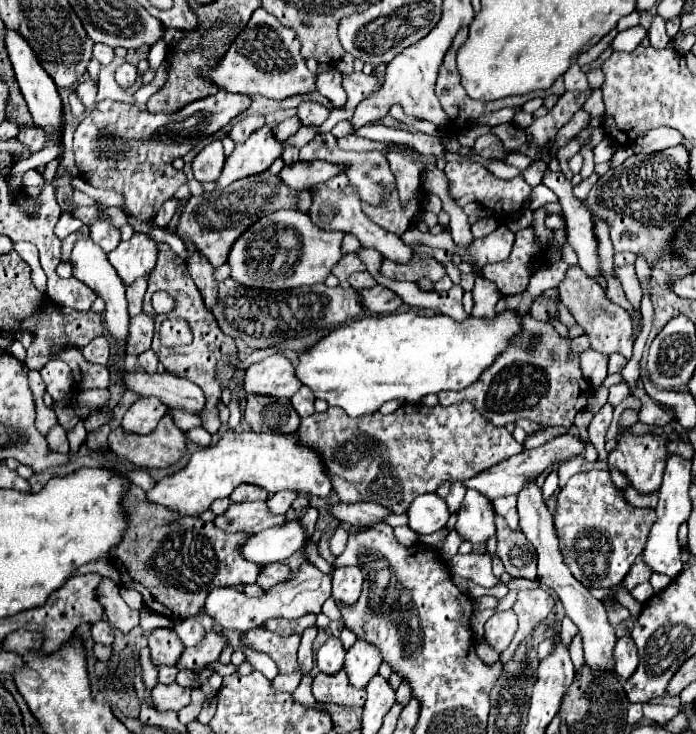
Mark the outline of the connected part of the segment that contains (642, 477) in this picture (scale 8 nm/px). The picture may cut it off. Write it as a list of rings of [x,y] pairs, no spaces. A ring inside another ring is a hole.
[[[625,409],[621,419],[619,419],[619,435],[617,435],[617,447],[609,453],[607,461],[609,467],[615,467],[617,471],[621,471],[623,475],[627,475],[631,487],[635,487],[639,493],[653,493],[659,491],[661,487],[661,479],[663,479],[663,471],[665,471],[665,463],[669,459],[669,451],[667,451],[667,439],[659,437],[657,433],[649,431],[645,435],[631,435],[631,427],[639,421],[637,411],[633,409]]]

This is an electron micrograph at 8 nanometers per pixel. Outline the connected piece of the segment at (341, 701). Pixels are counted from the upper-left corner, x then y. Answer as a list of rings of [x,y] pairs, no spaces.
[[[341,671],[339,675],[315,675],[313,697],[319,703],[335,703],[343,707],[363,707],[365,689],[355,691],[355,687],[347,687],[347,675],[345,671]]]

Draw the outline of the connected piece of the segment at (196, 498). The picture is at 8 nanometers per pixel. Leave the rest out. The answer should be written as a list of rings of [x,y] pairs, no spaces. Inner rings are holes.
[[[227,431],[215,445],[199,449],[191,455],[189,463],[175,475],[163,477],[147,491],[147,501],[163,505],[177,515],[201,515],[209,511],[215,499],[229,497],[241,483],[257,485],[269,493],[283,489],[327,497],[331,491],[331,479],[323,471],[323,461],[317,451],[307,451],[295,443],[295,435],[259,435],[253,431],[235,433]]]

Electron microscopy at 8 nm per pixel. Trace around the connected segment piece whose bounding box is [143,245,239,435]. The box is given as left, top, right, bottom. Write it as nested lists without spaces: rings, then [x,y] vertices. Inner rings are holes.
[[[157,245],[157,249],[159,249],[159,259],[157,259],[157,265],[155,265],[151,277],[149,277],[149,287],[147,287],[147,293],[145,293],[145,299],[143,299],[143,311],[149,313],[149,315],[153,315],[151,295],[155,291],[167,291],[169,295],[175,297],[177,305],[175,305],[173,313],[169,313],[169,315],[157,315],[157,319],[155,319],[157,331],[155,331],[155,337],[153,337],[153,351],[157,353],[159,361],[165,365],[165,369],[169,373],[173,373],[177,377],[183,377],[183,379],[189,379],[189,381],[193,381],[195,385],[199,385],[203,389],[207,401],[205,401],[203,411],[199,411],[197,415],[201,417],[201,425],[213,435],[221,427],[217,405],[221,401],[221,389],[223,389],[221,383],[217,381],[215,369],[217,369],[219,361],[225,361],[231,367],[237,367],[237,361],[239,361],[237,359],[237,347],[235,347],[235,341],[231,337],[225,337],[223,331],[219,331],[219,325],[215,323],[215,317],[211,315],[211,311],[205,307],[199,289],[195,287],[195,283],[187,275],[187,263],[175,251],[171,251],[171,247],[167,247],[167,245]],[[167,317],[181,317],[181,319],[185,319],[189,323],[191,333],[193,333],[191,345],[187,345],[187,347],[163,347],[159,343],[159,325]]]

